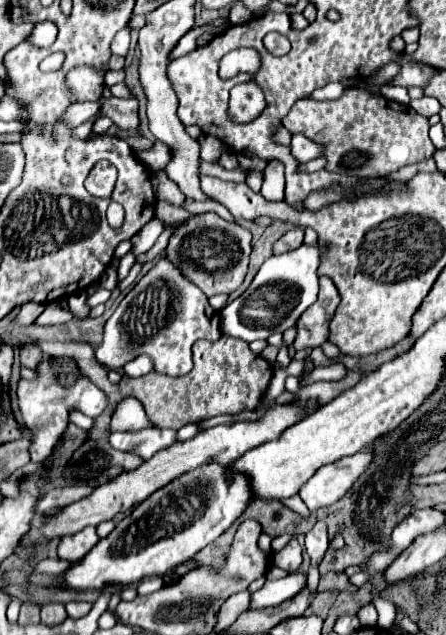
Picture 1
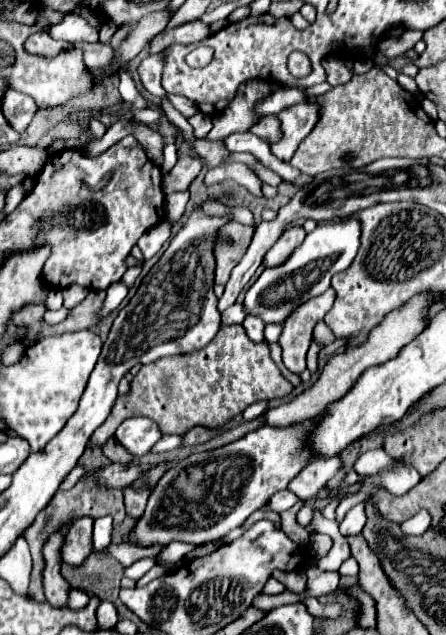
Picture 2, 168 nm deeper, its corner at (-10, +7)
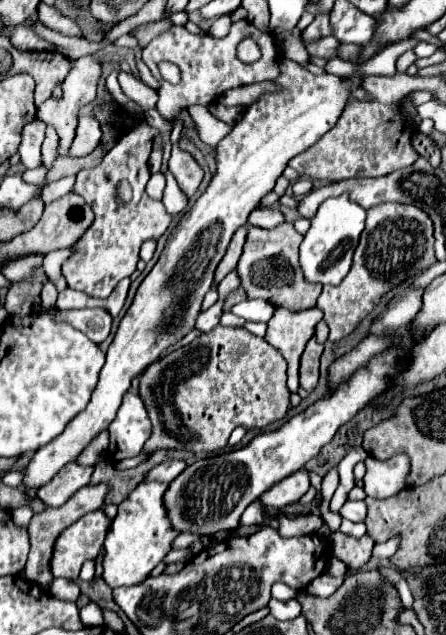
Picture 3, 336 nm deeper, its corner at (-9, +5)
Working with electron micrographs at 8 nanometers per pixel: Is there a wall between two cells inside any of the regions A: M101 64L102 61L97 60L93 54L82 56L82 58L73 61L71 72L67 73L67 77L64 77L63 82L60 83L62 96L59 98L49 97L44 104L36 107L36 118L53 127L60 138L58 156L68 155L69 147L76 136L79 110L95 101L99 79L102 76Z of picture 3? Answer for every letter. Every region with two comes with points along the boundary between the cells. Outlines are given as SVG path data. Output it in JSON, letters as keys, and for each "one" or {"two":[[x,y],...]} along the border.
{"A":"one"}

